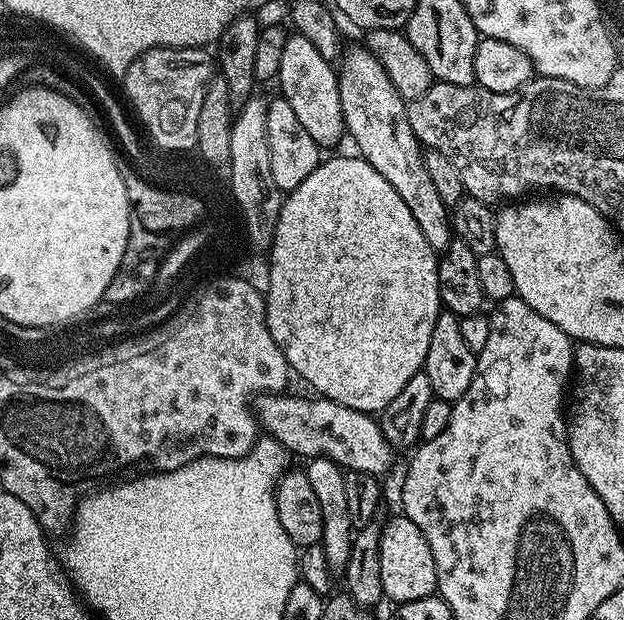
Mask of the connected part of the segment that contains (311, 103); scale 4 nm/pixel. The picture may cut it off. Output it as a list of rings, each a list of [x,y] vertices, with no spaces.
[[[297,33],[287,34],[276,83],[277,86],[282,86],[281,98],[286,99],[288,105],[292,105],[300,125],[308,129],[312,141],[316,141],[319,148],[334,147],[344,139],[346,122],[340,109],[340,89],[335,64],[324,61],[320,52],[308,42],[308,37]]]

